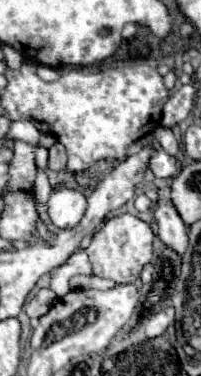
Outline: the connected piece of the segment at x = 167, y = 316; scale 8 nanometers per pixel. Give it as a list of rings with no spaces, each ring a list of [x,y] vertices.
[[[165,309],[165,311],[155,313],[155,315],[147,321],[147,337],[149,337],[149,339],[155,339],[155,337],[159,337],[161,333],[165,333],[165,329],[173,323],[173,317],[175,317],[175,309]]]

